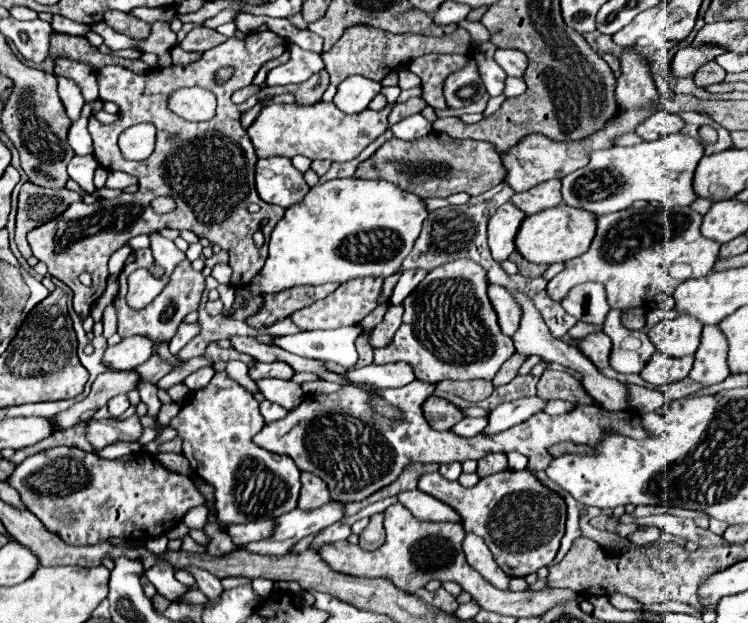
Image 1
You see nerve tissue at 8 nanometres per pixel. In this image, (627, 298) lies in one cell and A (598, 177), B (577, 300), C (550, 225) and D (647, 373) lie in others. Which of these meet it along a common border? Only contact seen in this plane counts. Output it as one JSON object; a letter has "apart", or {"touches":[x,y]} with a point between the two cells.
{"A":{"touches":[614,212]},"B":{"touches":[588,282]},"C":{"touches":[589,245]},"D":"apart"}

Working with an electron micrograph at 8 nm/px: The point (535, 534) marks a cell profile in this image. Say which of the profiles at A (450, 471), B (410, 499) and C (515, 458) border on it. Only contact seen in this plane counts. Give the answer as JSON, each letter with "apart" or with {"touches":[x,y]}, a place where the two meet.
{"A":{"touches":[446,478]},"B":{"touches":[441,502]},"C":{"touches":[517,470]}}

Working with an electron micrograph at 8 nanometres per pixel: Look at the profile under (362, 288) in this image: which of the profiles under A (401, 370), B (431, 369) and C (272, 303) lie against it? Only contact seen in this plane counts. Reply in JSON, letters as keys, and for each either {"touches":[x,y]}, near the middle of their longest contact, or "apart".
{"A":"apart","B":"apart","C":{"touches":[315,301]}}

